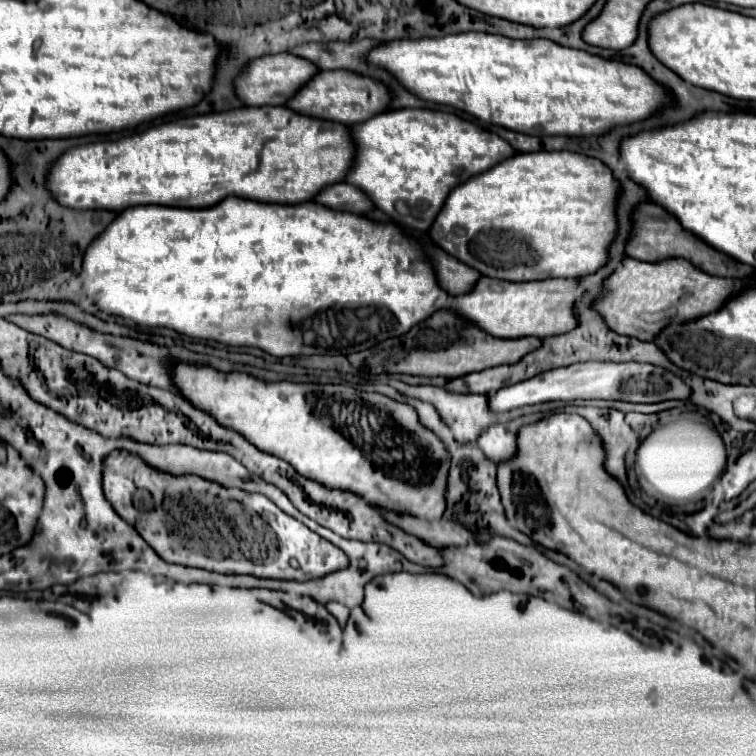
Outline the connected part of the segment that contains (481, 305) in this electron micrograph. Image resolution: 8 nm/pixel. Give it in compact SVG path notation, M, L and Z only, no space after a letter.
M550 278L540 282L506 282L506 280L492 280L492 286L476 286L474 292L466 296L452 296L452 302L448 300L448 308L454 306L454 310L462 310L466 318L474 318L482 330L490 330L490 334L498 338L522 338L522 336L558 336L566 334L568 330L574 330L578 326L578 318L574 314L574 304L582 298L580 280L564 280L564 278Z

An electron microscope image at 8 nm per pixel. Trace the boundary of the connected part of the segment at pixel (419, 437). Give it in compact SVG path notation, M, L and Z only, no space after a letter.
M174 362L170 378L182 392L180 396L196 410L212 416L220 426L236 430L258 450L274 454L288 462L300 476L320 482L330 490L346 490L362 496L372 506L392 510L396 514L412 514L430 522L438 520L446 508L446 484L450 470L450 454L446 444L426 426L420 424L412 406L396 402L382 394L358 392L346 384L296 384L296 382L264 382L242 372L218 372L212 366Z

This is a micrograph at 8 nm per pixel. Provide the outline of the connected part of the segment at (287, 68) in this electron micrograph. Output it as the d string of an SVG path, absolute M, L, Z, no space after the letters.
M274 54L254 60L248 70L236 80L236 92L246 106L280 106L294 98L294 94L304 88L304 84L308 84L310 78L314 78L318 72L318 66L306 58L294 54Z

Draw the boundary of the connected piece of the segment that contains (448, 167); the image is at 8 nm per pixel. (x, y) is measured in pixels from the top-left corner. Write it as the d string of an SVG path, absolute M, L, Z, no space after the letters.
M430 108L388 110L362 124L352 126L352 136L356 142L356 160L354 168L346 176L346 182L362 188L378 206L378 210L382 210L388 218L392 218L404 228L420 232L428 232L434 218L442 210L448 194L456 186L464 184L472 176L482 174L516 154L516 150L498 134L488 132L470 120L460 118L454 112L430 110Z

